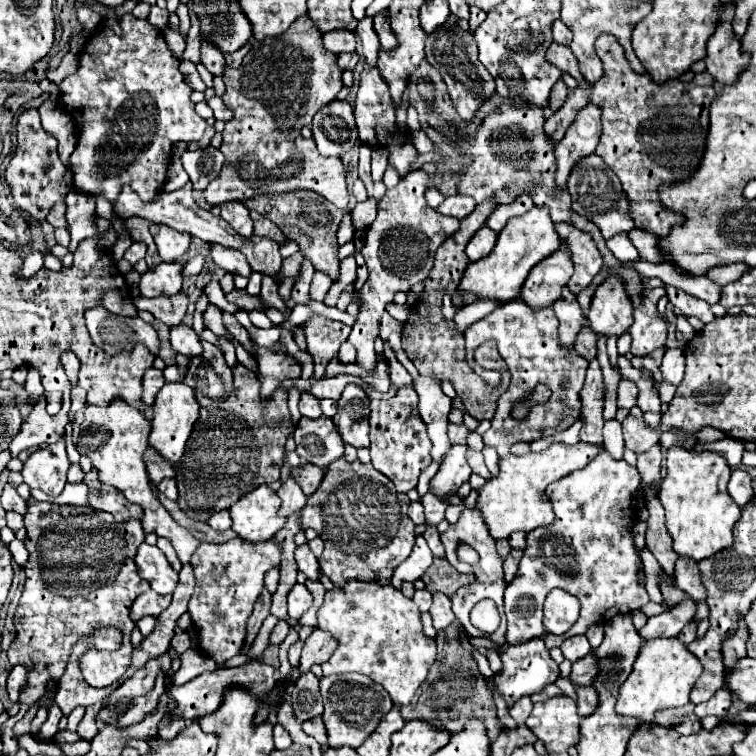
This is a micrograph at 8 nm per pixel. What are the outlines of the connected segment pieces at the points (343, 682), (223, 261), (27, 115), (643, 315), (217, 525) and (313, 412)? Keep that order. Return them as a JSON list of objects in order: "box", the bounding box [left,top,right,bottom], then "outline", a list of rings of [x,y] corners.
[{"box":[319,673,393,749],"outline":[[[341,673],[341,675],[329,675],[321,679],[319,685],[323,703],[325,703],[325,713],[323,721],[329,733],[329,745],[331,747],[341,747],[349,745],[357,749],[377,727],[381,717],[391,711],[393,701],[389,693],[375,681],[371,681],[365,675],[359,673]]]},{"box":[209,243,253,277],"outline":[[[213,243],[209,255],[213,257],[213,261],[215,261],[219,267],[223,267],[225,271],[229,271],[229,273],[233,273],[233,275],[249,277],[249,275],[253,273],[253,269],[249,267],[245,255],[239,253],[239,251],[235,251],[235,249],[229,249],[229,247],[223,247],[223,245]]]},{"box":[5,109,73,221],"outline":[[[27,109],[19,115],[17,151],[5,171],[5,179],[15,203],[37,221],[43,221],[53,203],[64,200],[73,186],[72,173],[59,159],[57,145],[57,139],[41,127],[37,109]]]},{"box":[631,287,667,357],"outline":[[[665,287],[643,289],[643,307],[635,309],[635,323],[631,325],[631,353],[635,357],[645,357],[651,351],[665,345],[667,323],[657,315],[657,301],[665,295]]]},{"box":[209,511,231,531],"outline":[[[219,511],[219,513],[213,513],[211,519],[209,519],[209,525],[215,529],[215,531],[225,531],[231,527],[231,517],[227,511]]]},{"box":[299,393,321,419],"outline":[[[301,393],[301,401],[299,401],[299,411],[303,417],[307,419],[317,419],[321,417],[321,407],[319,407],[319,399],[313,397],[311,393]]]}]

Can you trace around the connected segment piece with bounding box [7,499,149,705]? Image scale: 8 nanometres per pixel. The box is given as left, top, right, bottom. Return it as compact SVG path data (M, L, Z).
M29 501L29 511L25 515L25 529L27 539L25 547L29 551L29 561L25 565L27 581L23 595L19 599L13 623L17 629L17 637L7 649L7 657L11 665L23 665L29 673L37 673L37 681L27 681L27 685L19 693L19 703L33 705L43 695L47 695L49 681L55 683L55 691L59 687L59 679L65 673L65 665L71 653L71 647L77 643L79 637L89 635L95 627L101 625L115 625L123 631L123 647L125 655L131 655L131 633L135 629L135 623L129 617L131 603L137 595L145 593L149 589L149 583L139 577L135 567L135 553L137 547L145 541L145 531L139 521L127 521L117 523L109 513L93 511L87 515L59 515L57 523L51 517L53 513L43 513L37 505L37 501Z

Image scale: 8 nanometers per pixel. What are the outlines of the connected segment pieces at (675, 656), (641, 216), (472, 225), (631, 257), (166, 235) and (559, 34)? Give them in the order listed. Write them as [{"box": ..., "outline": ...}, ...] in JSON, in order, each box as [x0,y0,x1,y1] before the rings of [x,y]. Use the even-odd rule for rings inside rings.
[{"box":[617,639,701,725],"outline":[[[647,639],[637,655],[631,675],[619,689],[617,715],[637,719],[637,725],[653,725],[655,713],[689,703],[689,691],[701,675],[701,663],[679,639]]]},{"box":[591,35,715,237],"outline":[[[599,35],[595,43],[595,51],[603,61],[605,75],[593,83],[591,103],[599,105],[603,115],[603,133],[601,141],[597,145],[597,155],[603,157],[603,161],[615,171],[615,175],[621,179],[623,191],[629,195],[629,215],[633,215],[635,227],[645,229],[657,237],[663,237],[669,233],[669,229],[677,223],[683,223],[683,215],[667,211],[661,207],[657,187],[661,183],[675,183],[687,179],[697,167],[705,151],[705,139],[709,131],[709,107],[715,99],[713,87],[699,87],[695,83],[685,83],[671,79],[665,85],[655,85],[647,73],[635,73],[629,67],[629,61],[625,59],[625,49],[617,43],[613,35]]]},{"box":[403,203,509,419],"outline":[[[481,203],[475,207],[475,211],[461,221],[461,229],[451,235],[439,249],[435,255],[435,265],[429,273],[429,277],[423,281],[425,289],[423,295],[417,299],[419,303],[411,305],[409,317],[403,325],[403,349],[407,351],[409,359],[415,363],[415,367],[419,369],[421,375],[429,375],[435,379],[447,379],[453,383],[453,387],[463,395],[463,405],[465,409],[477,417],[477,419],[493,419],[495,415],[495,405],[499,395],[509,387],[509,373],[503,371],[503,379],[499,383],[499,387],[491,387],[487,385],[465,361],[465,337],[463,333],[457,331],[457,327],[453,327],[453,321],[445,319],[441,313],[441,305],[443,305],[443,295],[455,295],[459,281],[465,273],[465,267],[469,265],[469,257],[465,255],[465,245],[469,243],[471,235],[475,235],[477,229],[483,227],[485,219],[491,215],[495,207],[491,203]]]},{"box":[605,235,639,261],"outline":[[[615,235],[613,239],[607,239],[605,245],[621,261],[637,261],[639,259],[639,255],[627,235]]]},{"box":[151,223,191,263],"outline":[[[153,223],[151,235],[153,235],[157,251],[165,263],[173,263],[173,261],[181,259],[187,253],[189,243],[191,243],[189,233],[179,233],[167,225],[155,225]]]},{"box":[553,21,571,45],"outline":[[[555,21],[553,37],[559,45],[571,45],[571,31],[569,31],[569,27],[563,25],[563,21]]]}]

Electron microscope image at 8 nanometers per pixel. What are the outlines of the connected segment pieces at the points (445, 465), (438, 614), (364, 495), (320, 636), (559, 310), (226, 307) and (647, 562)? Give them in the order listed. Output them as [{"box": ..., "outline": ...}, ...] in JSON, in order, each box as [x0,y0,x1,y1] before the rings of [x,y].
[{"box":[429,445,471,497],"outline":[[[453,445],[447,451],[437,475],[429,483],[429,491],[433,495],[437,495],[437,497],[453,497],[457,493],[457,489],[465,481],[469,481],[471,467],[467,465],[465,453],[467,453],[465,445]]]},{"box":[429,593,455,631],"outline":[[[443,593],[433,595],[433,605],[431,605],[429,613],[433,617],[433,625],[437,631],[443,631],[447,625],[451,625],[455,621],[455,615],[451,609],[451,599]]]},{"box":[301,457,415,587],"outline":[[[343,457],[329,465],[321,487],[301,509],[303,527],[319,531],[325,541],[325,553],[319,557],[323,573],[339,587],[349,579],[387,585],[399,563],[403,563],[415,545],[415,523],[407,517],[409,497],[395,491],[371,465],[359,461],[347,463]]]},{"box":[297,627,337,675],"outline":[[[315,627],[313,633],[305,639],[305,647],[299,659],[299,667],[297,667],[299,675],[307,673],[313,665],[321,665],[329,661],[335,649],[337,649],[337,639],[333,639],[333,635],[329,635],[327,631],[321,631]]]},{"box":[553,289,585,351],"outline":[[[563,289],[563,295],[553,305],[553,311],[559,319],[559,343],[563,349],[571,351],[575,347],[577,333],[585,325],[585,317],[581,313],[581,307],[579,307],[577,299],[567,289]]]},{"box":[203,281,244,314],"outline":[[[211,281],[203,291],[205,291],[205,295],[209,297],[209,303],[217,305],[217,307],[219,307],[219,309],[223,309],[223,311],[229,312],[230,314],[234,314],[239,310],[244,311],[243,308],[238,307],[236,304],[225,301],[225,293],[223,293],[223,289],[221,289],[219,281]]]},{"box":[641,547,665,606],"outline":[[[645,547],[643,553],[641,553],[641,561],[643,561],[643,565],[645,565],[645,573],[647,573],[647,585],[645,585],[645,589],[649,591],[649,599],[655,601],[655,603],[661,603],[661,605],[664,606],[665,601],[663,601],[661,591],[659,591],[663,571],[661,571],[657,559],[653,557],[653,553],[649,553],[647,547]]]}]

